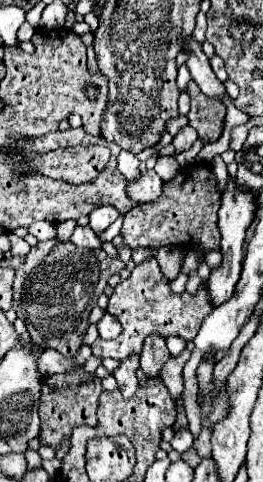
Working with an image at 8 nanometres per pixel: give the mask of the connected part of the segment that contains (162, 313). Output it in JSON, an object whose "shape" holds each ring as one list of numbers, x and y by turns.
{"shape":[[146,259,144,263,136,265,132,275,118,283,114,287,114,293,110,295,108,307,106,311,110,315,116,315,118,321,122,323,122,333,116,339,110,341,102,341,96,339,92,343,92,355,94,357,112,357,112,359,124,359,130,353,140,353,142,351,142,343,150,333,160,333,162,337,168,335,178,335,184,341,192,341,200,329,202,319,212,311,212,303,206,295,206,287,202,285,198,295,176,295,168,289,168,279,162,275,160,265,156,259]]}

